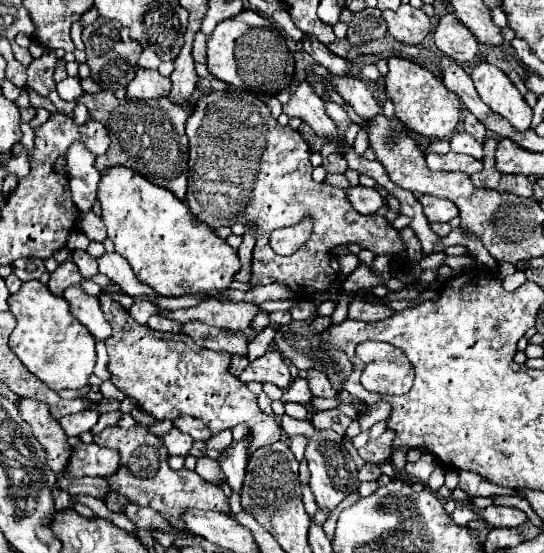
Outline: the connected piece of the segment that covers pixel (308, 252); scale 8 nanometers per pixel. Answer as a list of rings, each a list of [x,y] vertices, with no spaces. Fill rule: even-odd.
[[[229,87],[227,91],[213,91],[209,95],[203,95],[195,105],[187,119],[187,137],[189,137],[189,189],[187,189],[187,205],[193,211],[193,215],[209,225],[211,229],[219,229],[223,225],[235,225],[235,223],[257,223],[257,257],[253,257],[253,275],[251,285],[269,285],[269,283],[285,283],[293,293],[299,293],[295,297],[309,297],[315,289],[327,289],[329,283],[337,277],[335,271],[329,267],[329,251],[335,245],[357,243],[361,249],[369,249],[377,255],[389,253],[399,255],[405,251],[403,241],[399,239],[399,233],[391,227],[391,223],[377,214],[361,215],[353,209],[349,203],[345,189],[331,187],[329,183],[317,183],[313,181],[313,165],[309,161],[311,149],[307,141],[301,137],[299,131],[283,129],[273,117],[269,107],[257,97],[249,95],[245,91],[239,91],[235,87]],[[305,215],[313,217],[313,233],[295,255],[279,257],[269,247],[269,235],[275,227],[289,227],[299,223]]]

